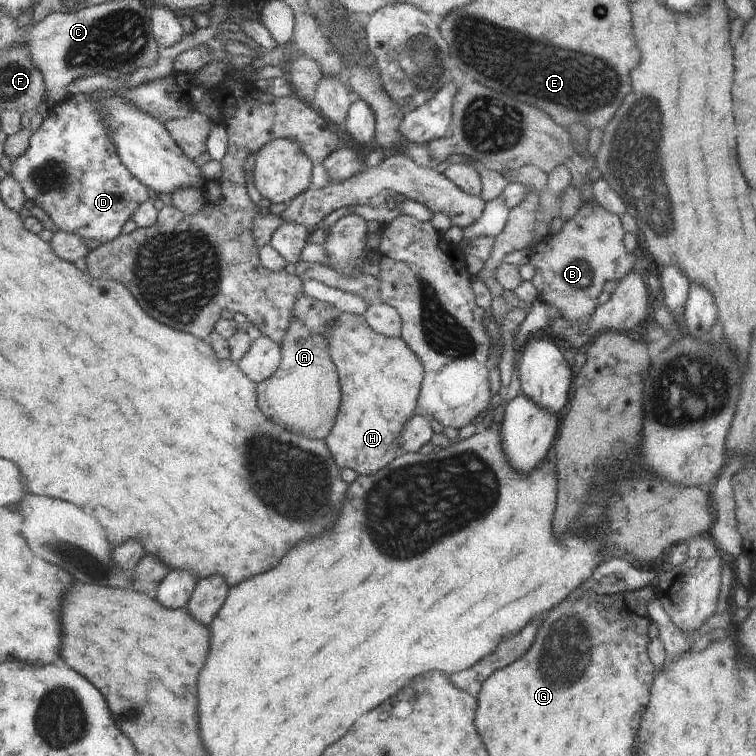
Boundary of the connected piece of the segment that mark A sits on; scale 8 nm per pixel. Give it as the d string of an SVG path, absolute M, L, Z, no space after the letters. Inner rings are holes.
M301 296L295 304L289 332L281 344L281 366L269 380L258 384L259 404L265 416L310 439L324 441L331 434L342 404L340 372L329 354L327 342L333 324L339 320L339 312L325 301Z

